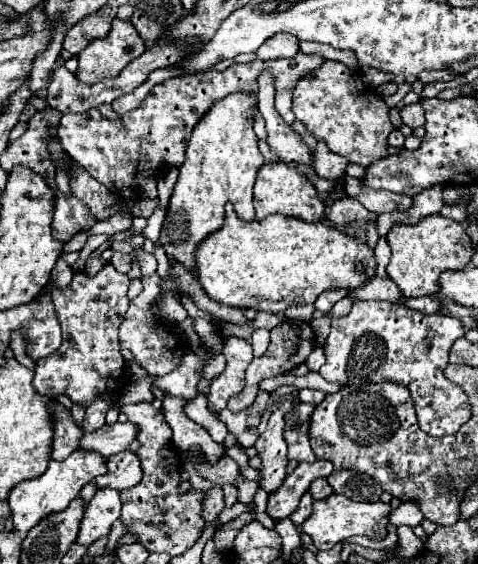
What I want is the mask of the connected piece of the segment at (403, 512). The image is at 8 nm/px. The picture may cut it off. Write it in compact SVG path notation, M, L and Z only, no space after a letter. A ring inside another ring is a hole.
M402 502L390 512L390 524L394 526L418 526L422 522L422 512L416 502Z

